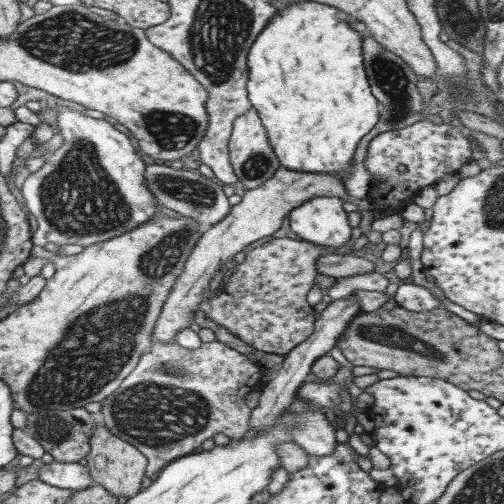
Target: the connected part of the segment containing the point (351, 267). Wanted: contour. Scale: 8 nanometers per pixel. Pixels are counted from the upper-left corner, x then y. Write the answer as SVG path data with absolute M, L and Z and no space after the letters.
M326 253L316 261L316 270L318 270L319 274L326 274L326 276L332 276L337 279L355 274L374 272L375 265L370 260L356 257L350 253L344 255Z

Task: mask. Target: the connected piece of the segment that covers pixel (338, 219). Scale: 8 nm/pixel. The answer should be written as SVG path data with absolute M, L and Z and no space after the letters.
M316 196L293 208L289 214L290 228L306 242L330 248L342 248L352 227L348 213L338 197Z

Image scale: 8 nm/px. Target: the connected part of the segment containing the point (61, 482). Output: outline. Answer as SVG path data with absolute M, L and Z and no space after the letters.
M53 461L38 471L38 479L61 489L84 490L92 487L92 477L86 465L80 462Z

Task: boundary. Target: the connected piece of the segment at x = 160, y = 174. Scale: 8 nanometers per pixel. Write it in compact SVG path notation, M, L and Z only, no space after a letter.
M155 162L146 165L143 178L149 190L154 192L154 198L158 198L162 206L181 215L192 217L202 226L210 227L219 223L230 212L231 206L228 203L228 196L222 189L222 184L197 171L186 168L174 170L169 163Z

